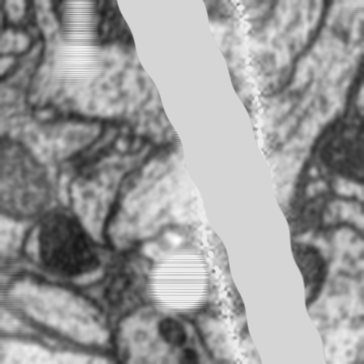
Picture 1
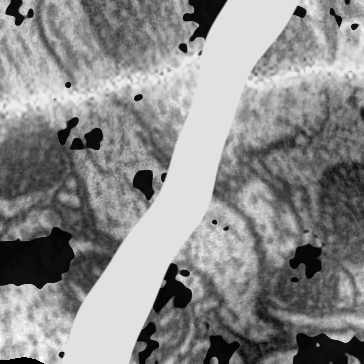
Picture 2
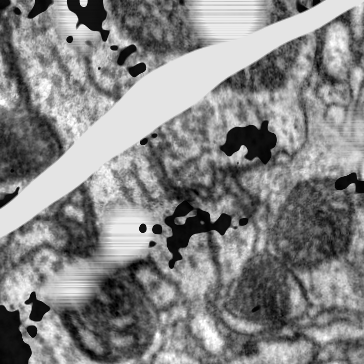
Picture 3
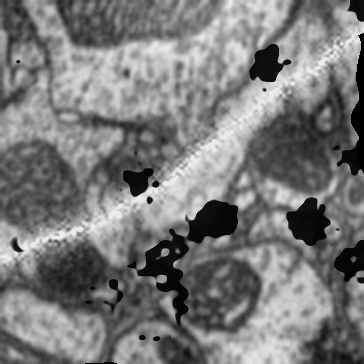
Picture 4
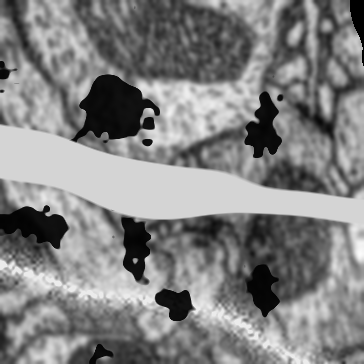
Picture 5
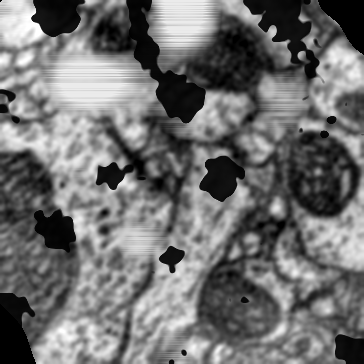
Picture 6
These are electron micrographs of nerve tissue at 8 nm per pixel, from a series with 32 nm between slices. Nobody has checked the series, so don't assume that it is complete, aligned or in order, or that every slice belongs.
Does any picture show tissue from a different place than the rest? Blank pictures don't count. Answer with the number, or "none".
none

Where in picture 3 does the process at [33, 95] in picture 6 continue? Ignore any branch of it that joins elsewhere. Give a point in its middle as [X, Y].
[336, 115]

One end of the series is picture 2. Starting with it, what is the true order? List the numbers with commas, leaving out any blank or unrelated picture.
2, 3, 1, 5, 4, 6

